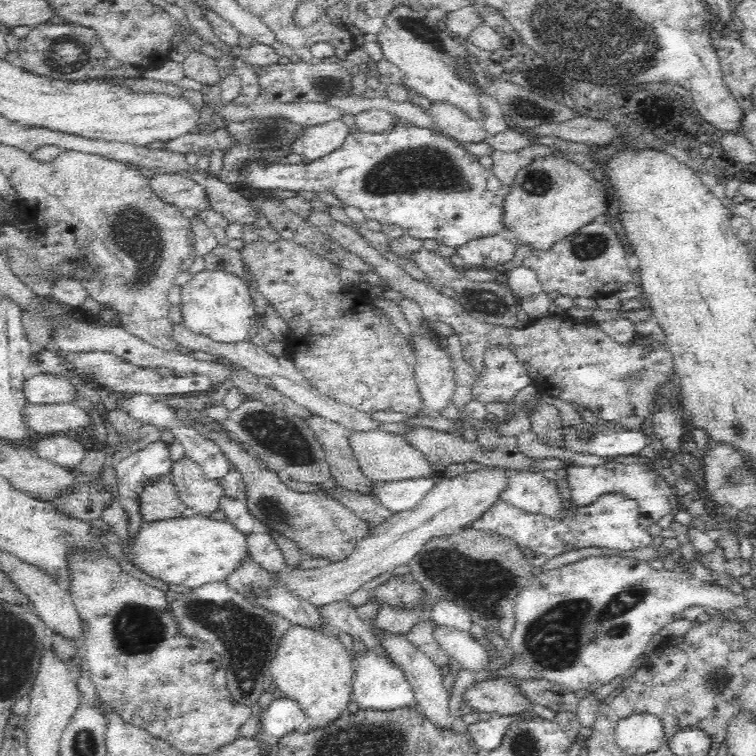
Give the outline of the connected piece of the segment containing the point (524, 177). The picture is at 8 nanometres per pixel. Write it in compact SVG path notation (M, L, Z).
M550 154L532 160L530 164L518 171L516 180L506 195L502 221L504 221L504 227L512 231L519 243L528 244L531 249L544 250L569 234L574 234L577 229L591 223L600 214L606 215L608 206L610 206L608 192L602 182L598 182L588 170L580 168L576 162L572 162L564 156Z

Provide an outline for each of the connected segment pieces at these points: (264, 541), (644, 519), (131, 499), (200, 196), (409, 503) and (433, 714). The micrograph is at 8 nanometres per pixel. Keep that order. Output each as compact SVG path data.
M252 532L246 536L249 556L252 560L270 573L288 570L288 563L270 532Z
M604 462L597 466L569 466L566 482L571 490L571 498L578 506L592 504L604 494L620 494L625 497L636 498L640 509L639 521L642 527L656 524L662 517L668 515L678 502L674 488L651 465L645 463Z
M158 440L148 444L146 448L124 458L121 462L114 464L117 478L117 494L119 494L119 501L127 522L127 539L125 543L128 544L128 547L135 542L138 532L147 523L142 516L142 511L140 511L140 494L151 483L153 476L170 472L171 466L173 465L170 455L168 443Z
M157 173L151 178L151 187L168 204L181 211L192 208L196 212L211 208L206 187L192 177L181 174Z
M432 477L384 482L378 483L371 494L387 509L400 513L412 510L436 484Z
M405 635L392 636L392 638L380 638L382 647L390 653L390 660L396 663L406 674L408 683L412 685L414 695L416 695L416 702L418 706L422 706L424 714L430 722L435 723L436 728L446 730L451 728L452 716L448 713L448 691L442 686L443 678L440 674L440 668L434 666L428 660L428 657L420 652L417 648L411 645L411 642L406 640Z

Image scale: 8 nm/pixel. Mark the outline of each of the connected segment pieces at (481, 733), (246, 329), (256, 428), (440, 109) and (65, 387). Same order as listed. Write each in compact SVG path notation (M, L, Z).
M493 715L490 720L479 720L468 725L468 738L483 753L499 748L510 724L522 722L524 717Z
M202 270L194 274L185 286L182 286L182 300L180 311L184 318L183 326L192 333L208 336L215 342L224 342L226 344L236 344L238 342L249 341L250 330L256 322L256 310L254 302L250 296L250 288L244 278L233 274L232 272L223 272L222 270Z
M249 399L242 404L223 425L244 446L256 454L257 457L271 471L277 472L282 482L296 480L296 482L310 482L325 488L332 488L336 484L330 463L326 461L326 451L316 432L304 420L289 416L285 411L274 406L264 404L257 399Z
M434 102L429 106L431 116L439 130L461 143L480 144L486 142L488 133L481 121L470 118L459 108L444 102Z
M41 372L25 378L21 384L22 397L28 405L72 403L77 391L66 376Z

